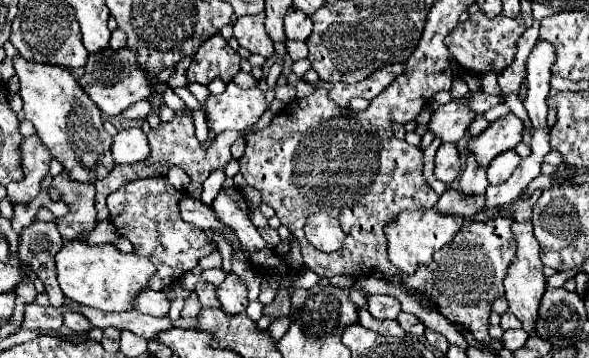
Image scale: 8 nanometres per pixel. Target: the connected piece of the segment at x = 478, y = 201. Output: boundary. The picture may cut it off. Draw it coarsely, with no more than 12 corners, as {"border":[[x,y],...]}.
{"border":[[445,189],[437,201],[439,213],[471,217],[485,209],[483,197],[463,197]]}

